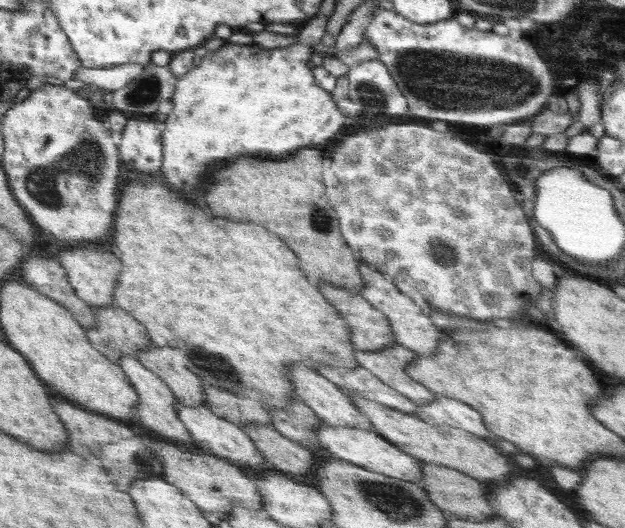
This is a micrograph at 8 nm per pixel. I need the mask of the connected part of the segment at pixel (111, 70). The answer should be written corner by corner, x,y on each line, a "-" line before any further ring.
123,64
104,68
88,68
80,65
74,71
73,78
90,86
107,90
116,90
130,83
133,78
143,74
144,64

